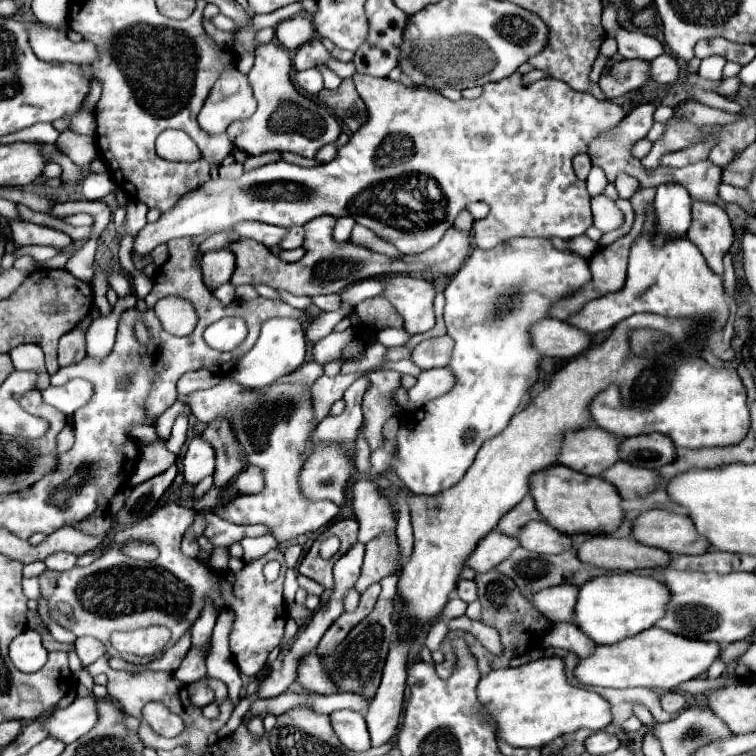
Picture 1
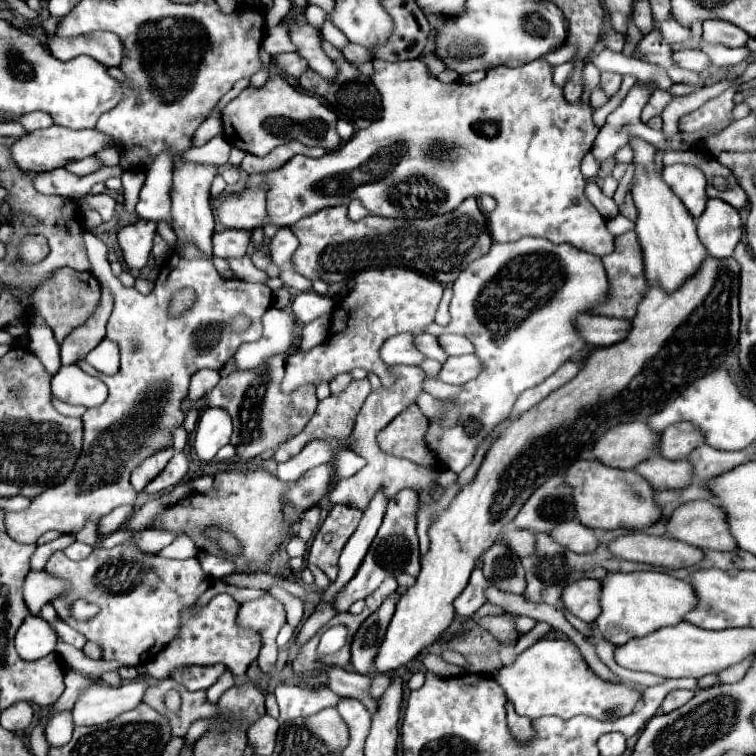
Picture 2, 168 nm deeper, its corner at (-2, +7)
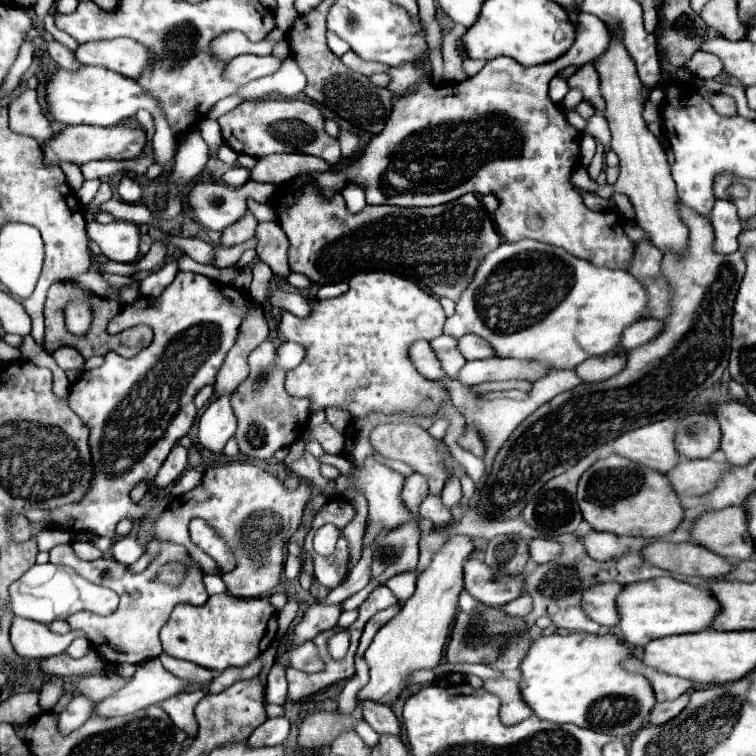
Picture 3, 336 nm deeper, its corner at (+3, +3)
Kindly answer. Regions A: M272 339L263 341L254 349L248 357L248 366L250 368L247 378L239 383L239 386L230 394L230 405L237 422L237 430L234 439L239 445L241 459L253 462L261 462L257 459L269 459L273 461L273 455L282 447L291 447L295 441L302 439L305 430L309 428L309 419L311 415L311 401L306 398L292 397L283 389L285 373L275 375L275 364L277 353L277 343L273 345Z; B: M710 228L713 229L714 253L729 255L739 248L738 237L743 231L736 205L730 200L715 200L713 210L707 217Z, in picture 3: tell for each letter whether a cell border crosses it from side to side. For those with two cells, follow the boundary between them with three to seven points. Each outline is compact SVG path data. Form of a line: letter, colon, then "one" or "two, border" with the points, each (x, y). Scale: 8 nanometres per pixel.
A: one
B: one

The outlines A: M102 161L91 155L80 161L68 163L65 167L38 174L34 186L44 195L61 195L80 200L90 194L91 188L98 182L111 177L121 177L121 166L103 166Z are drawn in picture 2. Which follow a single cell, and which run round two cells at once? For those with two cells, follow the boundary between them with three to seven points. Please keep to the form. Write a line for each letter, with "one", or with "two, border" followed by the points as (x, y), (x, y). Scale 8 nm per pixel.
A: two, border (102, 166), (84, 175), (76, 174), (68, 168), (64, 168)

